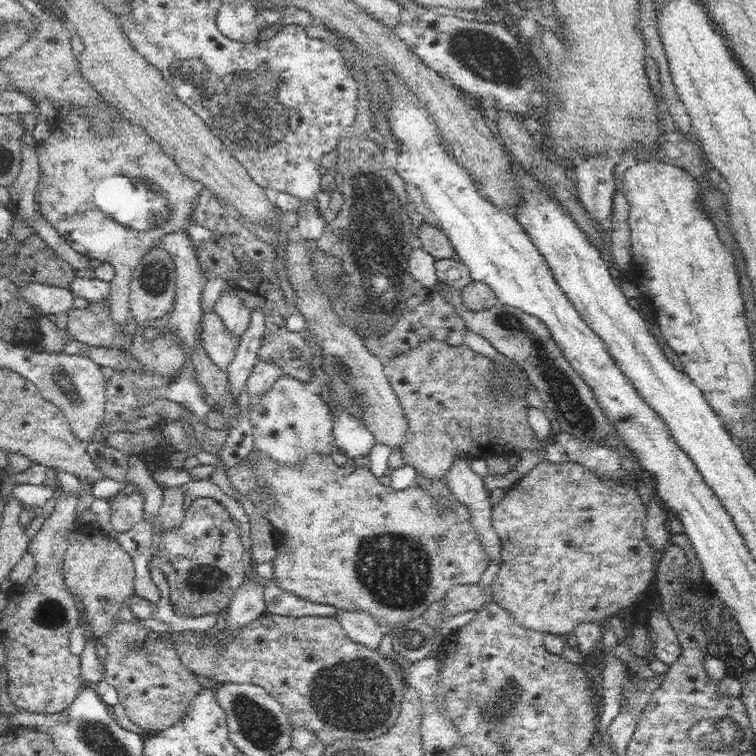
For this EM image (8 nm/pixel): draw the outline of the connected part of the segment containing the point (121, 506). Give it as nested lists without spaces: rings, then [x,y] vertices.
[[[140,493],[120,494],[114,497],[110,506],[110,523],[117,533],[126,532],[143,519],[144,497]]]

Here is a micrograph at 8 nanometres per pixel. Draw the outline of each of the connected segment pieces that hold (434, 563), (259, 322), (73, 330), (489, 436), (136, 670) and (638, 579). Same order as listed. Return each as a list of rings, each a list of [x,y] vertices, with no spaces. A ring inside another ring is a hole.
[[[255,449],[236,466],[226,468],[231,487],[247,497],[256,509],[261,506],[274,528],[277,554],[271,561],[272,579],[284,592],[330,604],[338,610],[367,612],[383,630],[390,630],[410,622],[414,616],[422,617],[428,606],[443,599],[453,586],[477,583],[486,572],[489,555],[464,503],[449,502],[440,514],[427,490],[414,486],[396,491],[386,480],[376,479],[369,468],[359,467],[354,461],[336,466],[328,454],[314,452],[305,459],[294,466],[280,464]],[[263,487],[272,491],[271,509],[262,501]]]
[[[254,308],[250,311],[251,319],[248,328],[239,339],[238,348],[234,354],[234,360],[227,370],[227,381],[232,387],[237,400],[247,384],[247,378],[253,370],[258,359],[258,350],[262,346],[266,321],[262,309]]]
[[[109,299],[90,301],[84,309],[67,310],[68,333],[72,340],[90,346],[115,348],[126,351],[132,346],[133,338],[126,334],[124,327],[110,315]]]
[[[426,340],[417,348],[388,358],[383,364],[384,373],[397,395],[409,425],[407,442],[397,449],[404,454],[407,465],[412,466],[420,475],[432,480],[442,480],[452,468],[456,457],[490,456],[490,448],[498,448],[499,445],[500,448],[513,448],[512,453],[516,455],[521,449],[540,450],[527,420],[530,407],[526,400],[510,398],[508,393],[504,393],[500,385],[503,378],[491,372],[492,361],[470,349],[465,343],[450,346],[444,342]]]
[[[70,528],[70,534],[68,534],[70,540],[70,547],[67,549],[66,555],[64,556],[64,562],[62,562],[62,575],[64,575],[64,580],[66,581],[66,585],[68,585],[68,589],[74,595],[76,601],[82,600],[84,603],[84,611],[83,615],[87,620],[87,625],[89,626],[88,630],[94,636],[94,639],[101,640],[102,644],[107,648],[107,655],[104,660],[105,673],[103,674],[103,679],[118,692],[118,702],[125,708],[126,714],[128,718],[140,728],[144,728],[144,730],[148,730],[149,734],[159,733],[162,730],[168,729],[170,726],[174,726],[176,722],[180,722],[182,720],[182,716],[188,712],[188,708],[190,708],[190,702],[194,701],[198,694],[201,694],[203,690],[202,684],[198,682],[198,678],[196,678],[196,673],[191,671],[188,667],[184,666],[182,663],[182,659],[178,656],[176,652],[175,646],[168,642],[168,639],[165,638],[165,634],[157,633],[154,629],[150,629],[150,627],[146,627],[144,623],[142,623],[142,619],[136,619],[135,623],[132,624],[121,624],[118,623],[118,612],[123,607],[124,602],[132,596],[134,593],[134,580],[136,576],[136,571],[134,568],[134,563],[132,563],[132,558],[128,552],[125,552],[121,545],[116,540],[111,540],[109,538],[104,538],[99,536],[98,538],[94,535],[88,535],[84,532],[78,532],[74,528]]]
[[[540,462],[533,470],[522,479],[504,491],[504,497],[492,508],[491,523],[493,529],[501,539],[501,564],[495,579],[491,582],[492,602],[508,610],[514,615],[518,623],[529,629],[544,631],[567,637],[572,634],[574,627],[579,622],[607,622],[612,614],[617,614],[622,608],[628,608],[640,598],[645,597],[644,592],[654,578],[655,551],[646,543],[643,522],[646,518],[645,502],[638,495],[634,484],[604,479],[576,462],[552,463]]]

